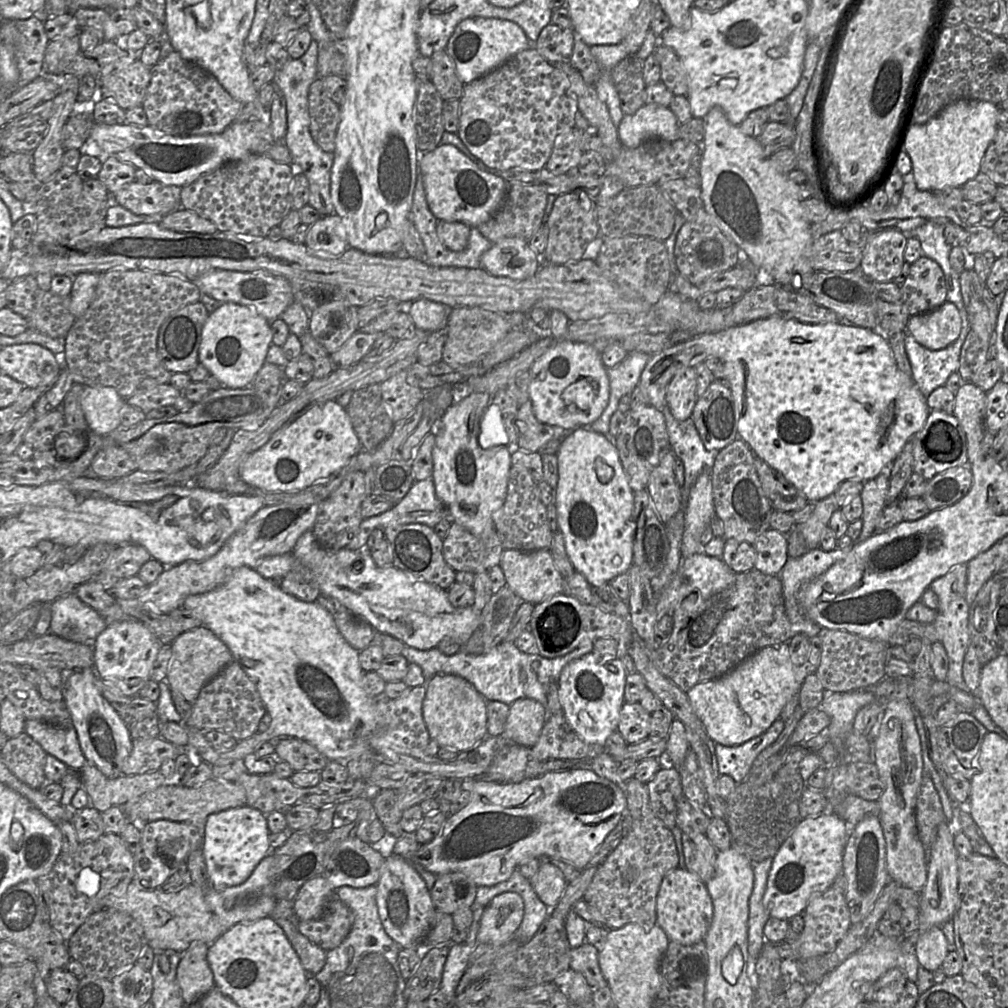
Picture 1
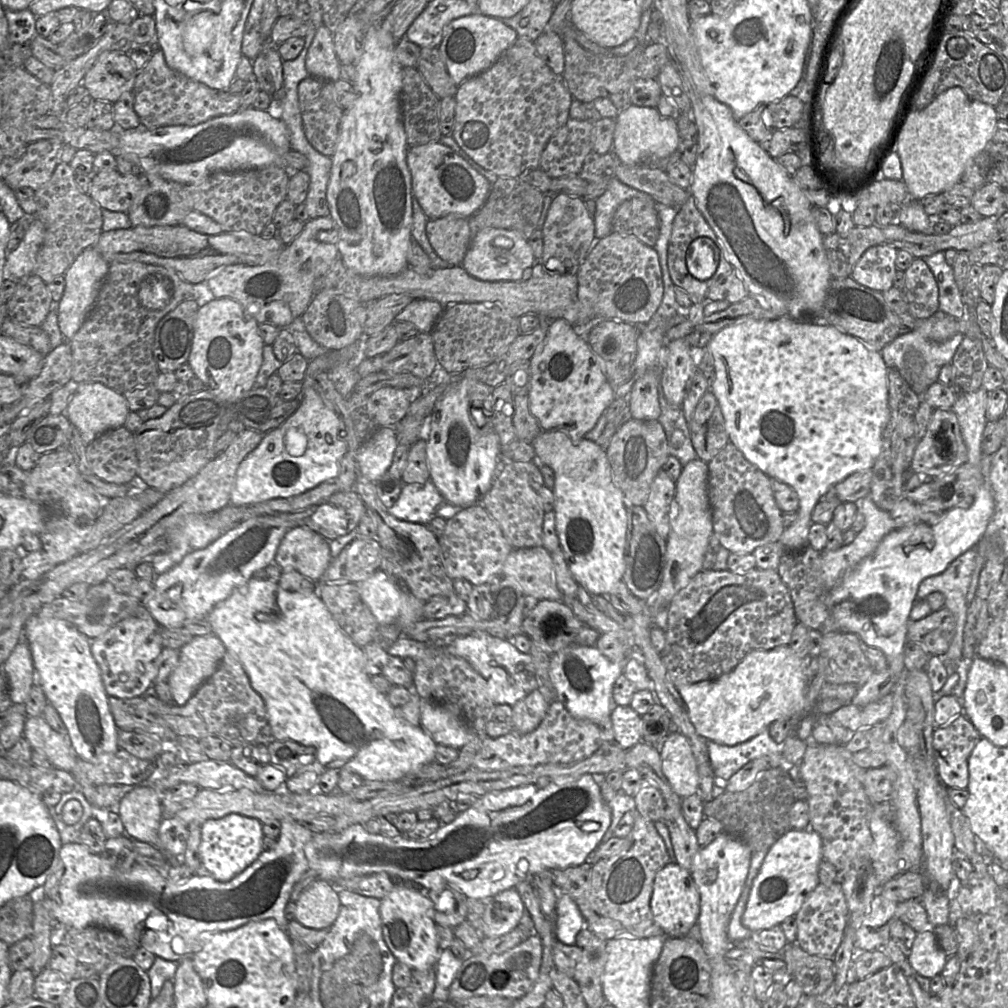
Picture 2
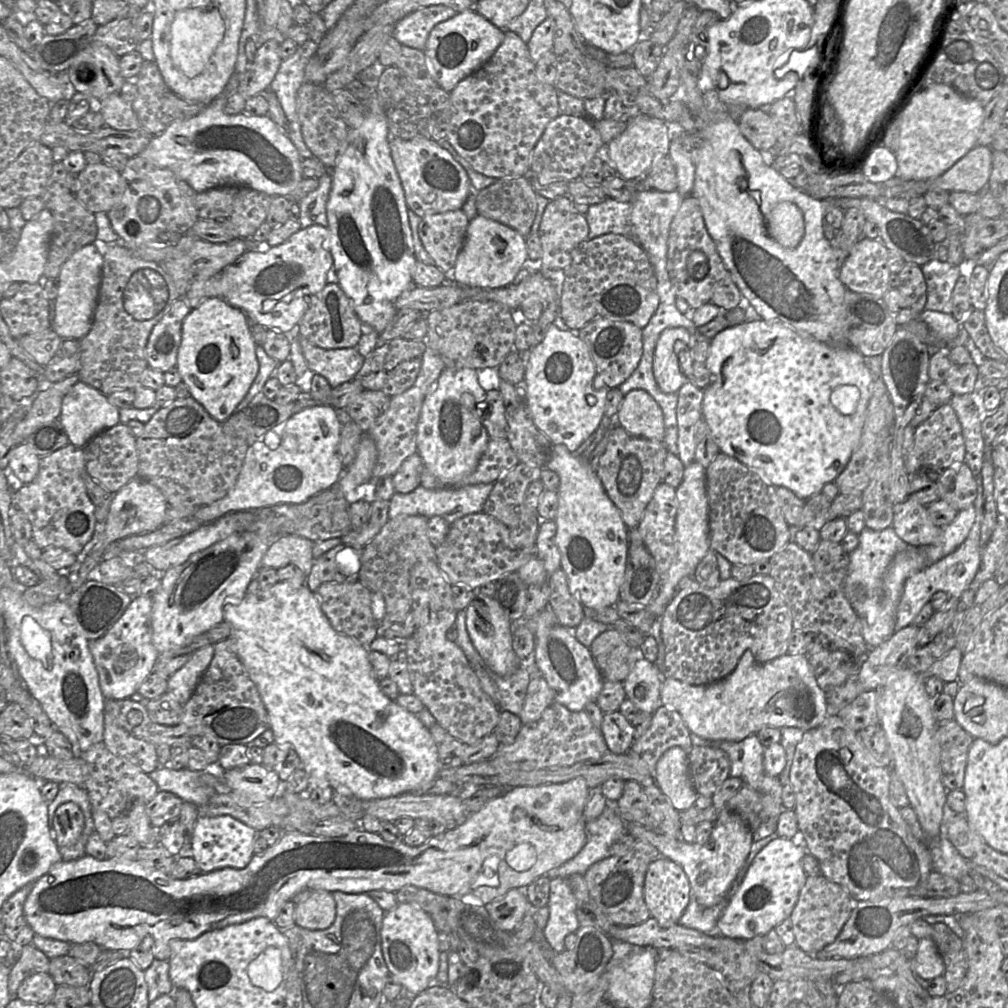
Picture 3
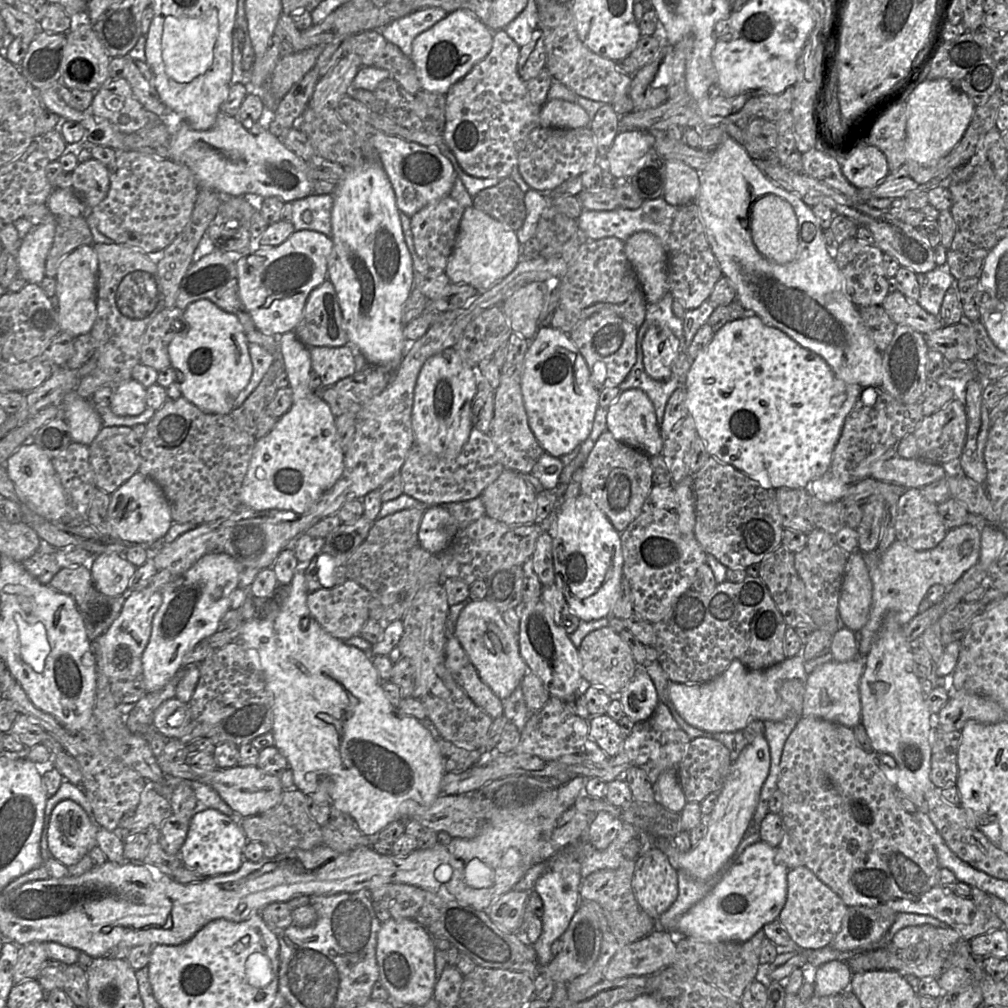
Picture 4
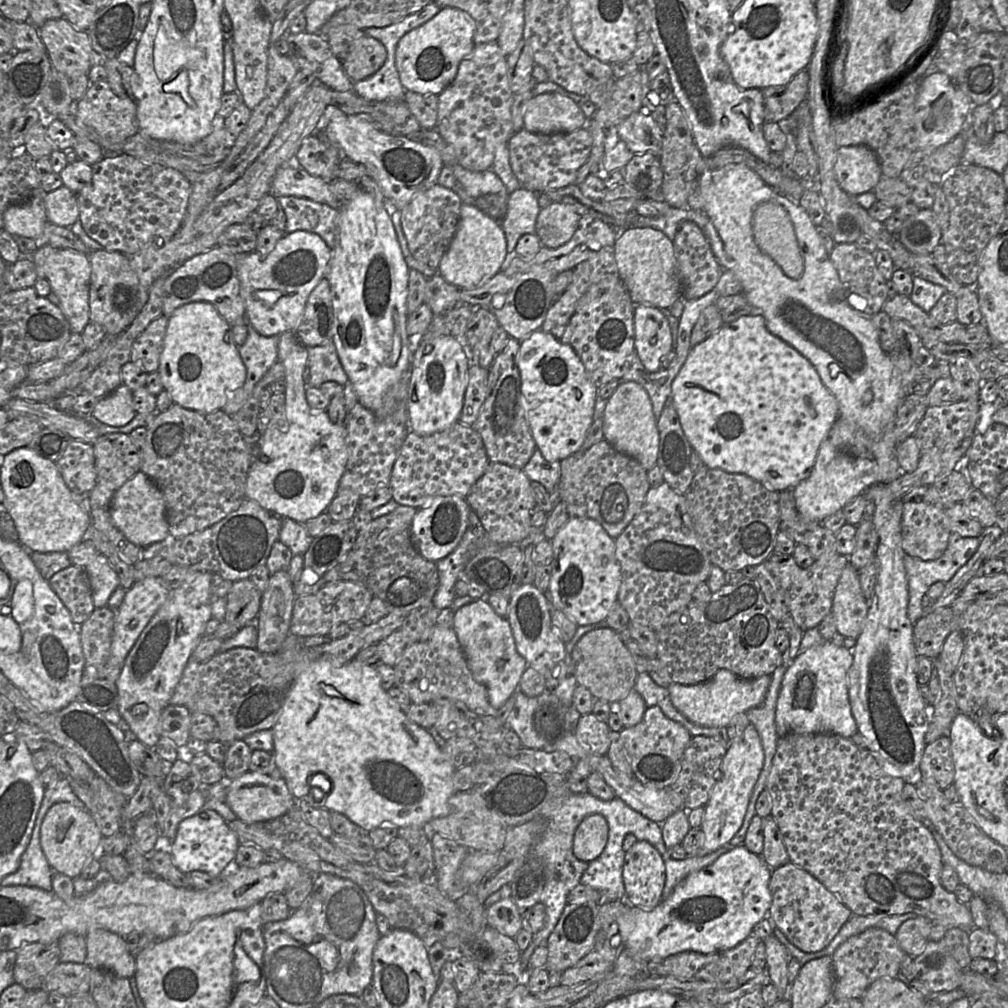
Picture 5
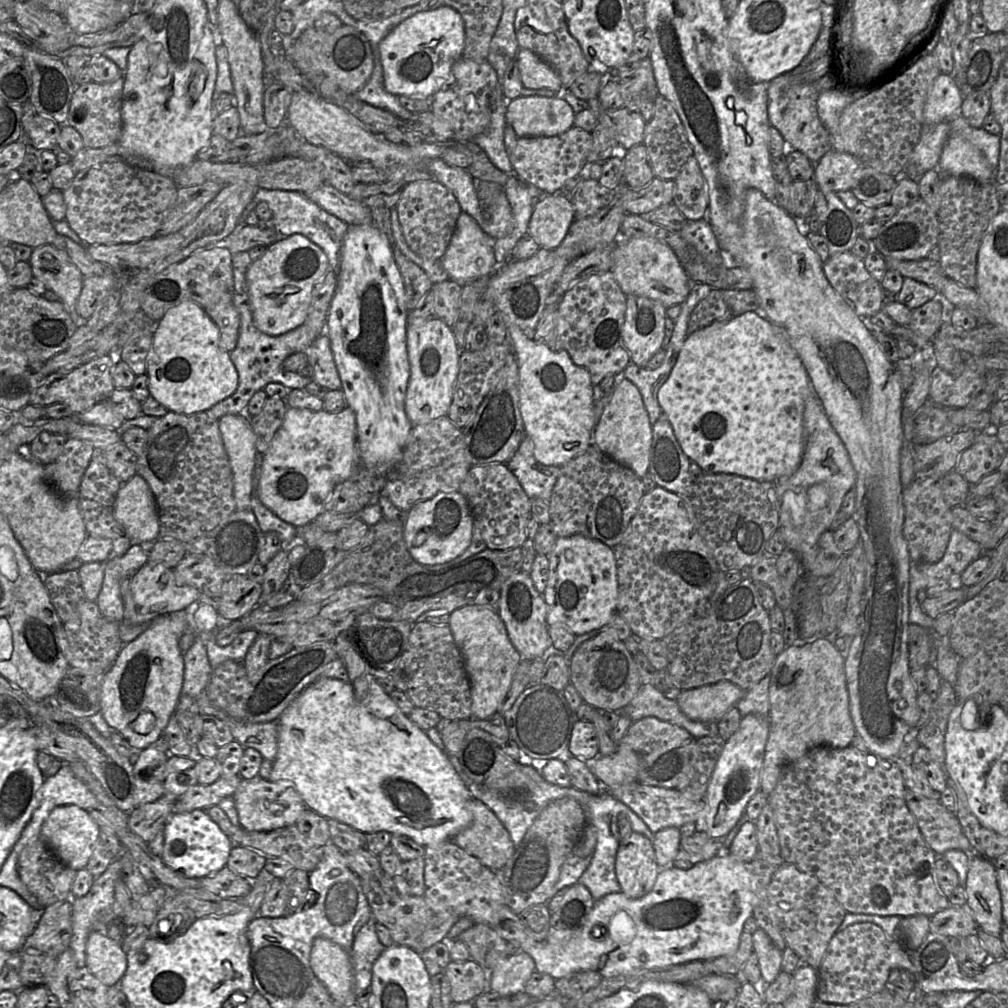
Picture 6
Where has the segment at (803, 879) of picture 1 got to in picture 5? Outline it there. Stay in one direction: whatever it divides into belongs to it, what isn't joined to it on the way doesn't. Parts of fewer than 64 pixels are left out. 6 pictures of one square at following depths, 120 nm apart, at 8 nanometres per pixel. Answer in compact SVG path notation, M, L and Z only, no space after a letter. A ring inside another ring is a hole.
M743 844L736 846L711 865L689 874L653 910L645 911L632 906L627 914L620 916L618 930L624 949L635 960L650 961L684 951L708 954L737 946L751 934L755 924L768 915L772 902L769 889L771 874L772 869L762 856L750 852Z

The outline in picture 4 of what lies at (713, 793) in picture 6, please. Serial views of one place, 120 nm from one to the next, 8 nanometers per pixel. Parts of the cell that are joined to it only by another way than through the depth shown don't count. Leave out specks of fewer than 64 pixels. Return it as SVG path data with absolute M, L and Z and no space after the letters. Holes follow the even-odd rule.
M764 736L756 737L732 762L712 812L707 816L706 832L698 845L686 852L677 850L671 839L655 839L653 846L660 849L671 866L685 870L691 876L707 880L714 876L735 853L742 841L759 801L761 787L770 768L769 746Z

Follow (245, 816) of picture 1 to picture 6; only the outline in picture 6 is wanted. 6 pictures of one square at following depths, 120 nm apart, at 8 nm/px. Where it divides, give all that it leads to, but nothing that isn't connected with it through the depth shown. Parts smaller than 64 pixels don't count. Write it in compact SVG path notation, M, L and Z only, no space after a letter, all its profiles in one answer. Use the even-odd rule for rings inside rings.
M205 809L187 813L174 812L164 826L163 862L188 878L215 875L227 865L232 843L229 837L210 818Z

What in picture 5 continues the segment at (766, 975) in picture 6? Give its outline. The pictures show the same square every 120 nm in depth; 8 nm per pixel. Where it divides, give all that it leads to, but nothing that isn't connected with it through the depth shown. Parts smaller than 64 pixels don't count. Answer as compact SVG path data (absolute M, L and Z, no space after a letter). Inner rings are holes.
M774 934L765 937L762 942L765 945L766 968L770 981L784 993L788 985L788 965L791 956Z

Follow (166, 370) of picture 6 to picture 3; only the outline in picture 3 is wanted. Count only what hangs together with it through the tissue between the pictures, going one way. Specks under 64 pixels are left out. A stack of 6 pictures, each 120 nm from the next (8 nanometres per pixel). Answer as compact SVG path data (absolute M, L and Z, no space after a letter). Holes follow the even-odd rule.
M223 298L202 300L184 318L176 368L190 396L215 420L223 423L234 413L256 378L256 346L245 313Z

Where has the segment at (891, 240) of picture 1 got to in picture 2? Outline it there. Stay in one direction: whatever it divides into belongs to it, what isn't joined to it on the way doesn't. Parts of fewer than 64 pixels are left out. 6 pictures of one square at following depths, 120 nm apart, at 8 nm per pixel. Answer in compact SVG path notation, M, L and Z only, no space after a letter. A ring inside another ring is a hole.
M889 244L868 248L856 263L851 277L859 284L876 291L886 291L894 283L898 249Z

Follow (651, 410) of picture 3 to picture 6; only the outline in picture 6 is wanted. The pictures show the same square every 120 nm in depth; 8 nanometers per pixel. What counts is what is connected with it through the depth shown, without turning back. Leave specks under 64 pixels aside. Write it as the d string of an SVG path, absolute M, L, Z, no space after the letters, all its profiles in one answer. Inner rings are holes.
M623 379L614 389L598 424L593 431L593 444L604 454L630 468L642 478L649 469L652 444L652 424L638 388Z

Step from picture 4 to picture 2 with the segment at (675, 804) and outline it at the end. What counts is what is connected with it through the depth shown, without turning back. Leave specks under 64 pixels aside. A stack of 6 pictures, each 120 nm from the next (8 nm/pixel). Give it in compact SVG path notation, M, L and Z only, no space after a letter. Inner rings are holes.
M671 731L662 742L662 771L673 791L682 799L699 793L696 761L688 739L679 731Z

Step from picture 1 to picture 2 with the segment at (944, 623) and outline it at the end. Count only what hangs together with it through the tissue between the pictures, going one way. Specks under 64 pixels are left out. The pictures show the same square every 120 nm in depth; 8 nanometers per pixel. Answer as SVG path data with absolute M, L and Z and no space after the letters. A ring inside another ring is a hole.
M971 548L957 557L940 574L925 578L919 584L917 601L933 592L941 592L945 596L945 605L956 619L956 632L945 654L950 665L960 662L963 650L964 628L967 620L968 603L966 595L976 566L977 548Z

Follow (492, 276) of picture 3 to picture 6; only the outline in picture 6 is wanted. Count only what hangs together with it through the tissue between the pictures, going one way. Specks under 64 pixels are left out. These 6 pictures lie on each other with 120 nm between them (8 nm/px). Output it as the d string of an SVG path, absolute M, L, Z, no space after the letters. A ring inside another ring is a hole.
M461 212L450 244L441 258L449 277L463 286L481 276L492 274L501 265L495 259L495 241L471 215Z

